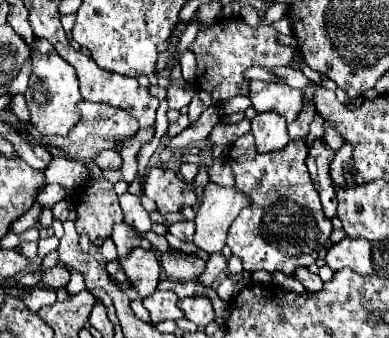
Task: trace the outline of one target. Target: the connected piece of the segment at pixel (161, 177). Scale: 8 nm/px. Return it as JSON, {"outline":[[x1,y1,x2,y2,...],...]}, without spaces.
{"outline":[[151,167,147,171,143,193,157,203,157,209,161,213,175,213,181,211,183,205,193,207,197,203,193,185,179,179,175,171,165,167]]}

